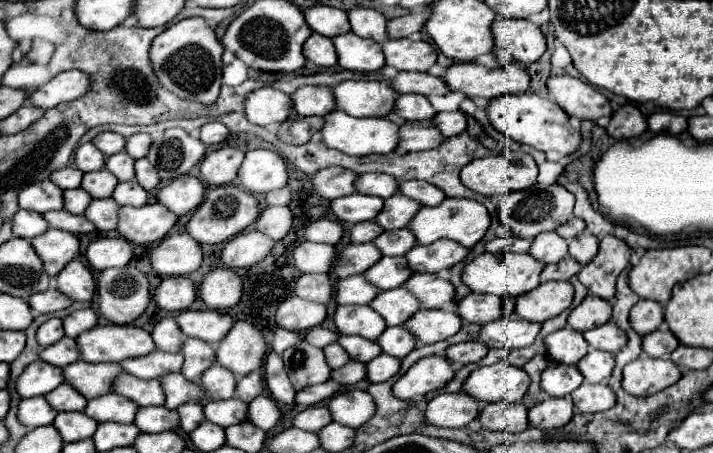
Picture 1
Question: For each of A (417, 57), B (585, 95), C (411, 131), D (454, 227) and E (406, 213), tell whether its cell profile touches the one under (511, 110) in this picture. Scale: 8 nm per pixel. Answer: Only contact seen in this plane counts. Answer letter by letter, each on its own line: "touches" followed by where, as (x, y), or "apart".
A: apart
B: touches (562, 107)
C: apart
D: apart
E: apart

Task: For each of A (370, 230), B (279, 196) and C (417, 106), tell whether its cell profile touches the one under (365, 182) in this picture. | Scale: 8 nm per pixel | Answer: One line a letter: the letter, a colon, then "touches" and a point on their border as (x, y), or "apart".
A: apart
B: apart
C: apart

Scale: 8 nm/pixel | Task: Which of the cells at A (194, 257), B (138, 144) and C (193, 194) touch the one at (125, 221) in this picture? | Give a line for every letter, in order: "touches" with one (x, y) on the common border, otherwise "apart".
A: touches (159, 241)
B: apart
C: touches (168, 208)

